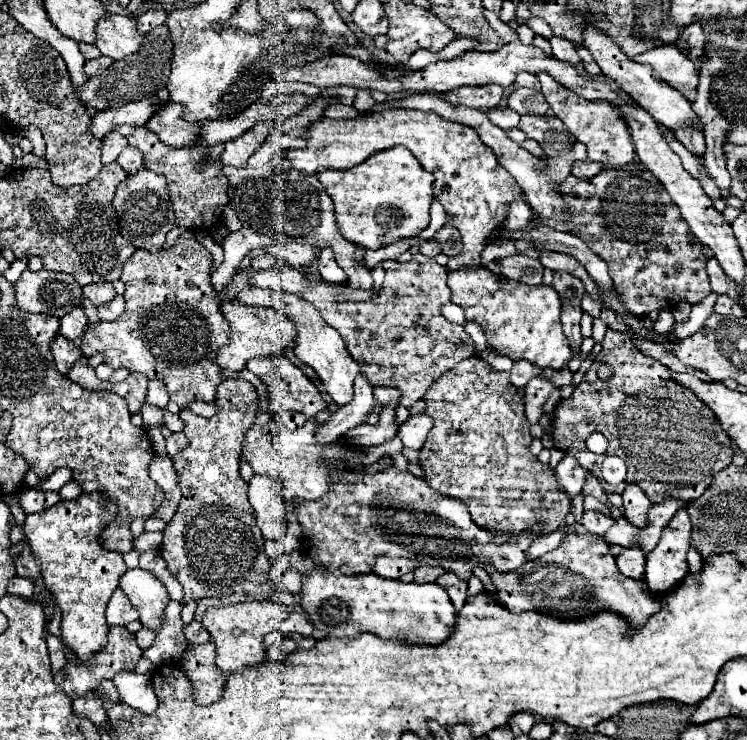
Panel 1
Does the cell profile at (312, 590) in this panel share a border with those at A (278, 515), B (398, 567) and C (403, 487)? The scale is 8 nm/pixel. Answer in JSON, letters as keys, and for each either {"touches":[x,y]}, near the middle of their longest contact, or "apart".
{"A":"apart","B":{"touches":[384,578]},"C":{"touches":[342,573]}}

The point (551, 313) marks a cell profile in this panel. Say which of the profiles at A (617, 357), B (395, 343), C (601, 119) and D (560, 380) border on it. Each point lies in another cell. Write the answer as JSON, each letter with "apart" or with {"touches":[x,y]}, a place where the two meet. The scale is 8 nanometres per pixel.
{"A":"apart","B":{"touches":[448,286]},"C":"apart","D":{"touches":[555,369]}}

